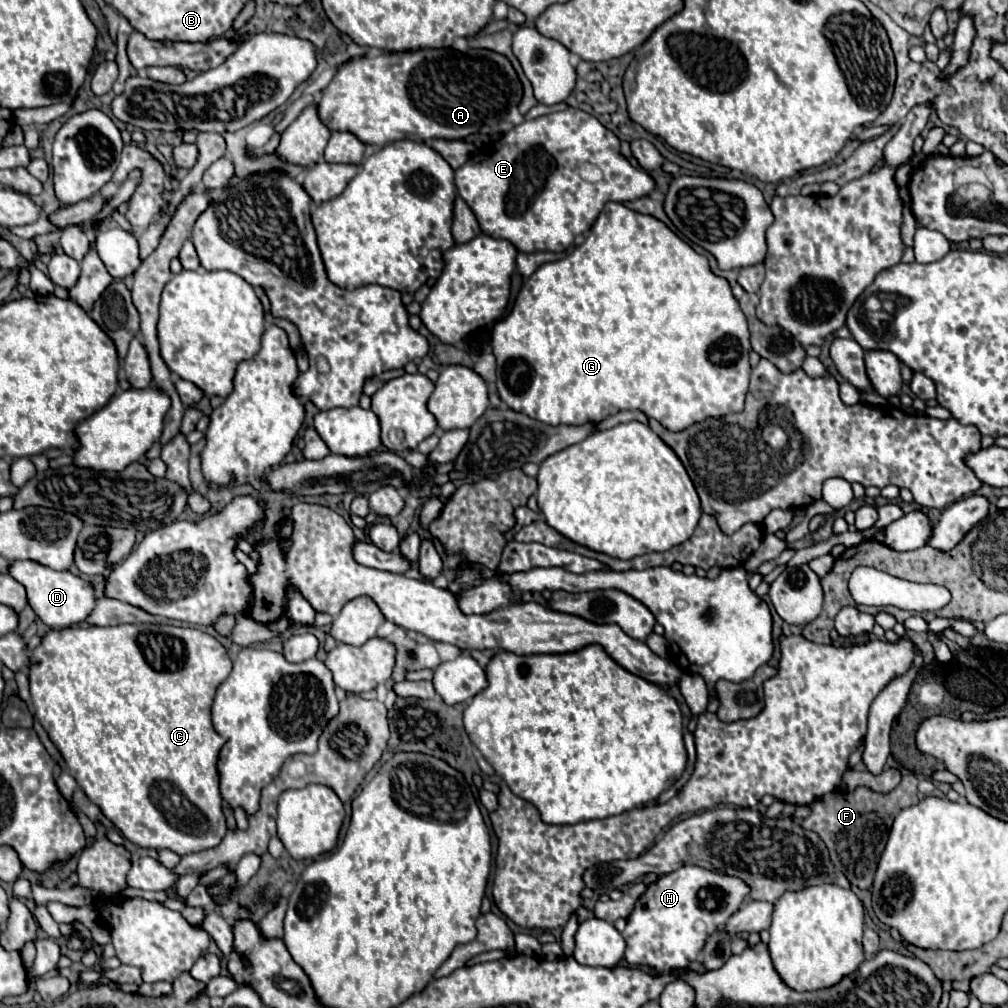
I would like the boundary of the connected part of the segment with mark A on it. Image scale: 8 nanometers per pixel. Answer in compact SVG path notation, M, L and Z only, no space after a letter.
M424 48L424 50L408 50L408 52L382 52L376 56L362 56L362 58L352 58L334 78L332 82L322 90L322 98L318 100L318 112L320 112L320 120L330 128L330 130L346 130L356 134L364 144L374 144L374 146L384 146L388 142L396 142L396 140L430 140L430 138L442 138L442 140L460 140L466 136L476 134L482 126L498 126L500 120L508 114L508 110L514 104L520 104L524 94L522 82L514 70L514 66L510 64L510 60L504 54L486 50L486 48L470 48L468 52L458 52L454 48Z

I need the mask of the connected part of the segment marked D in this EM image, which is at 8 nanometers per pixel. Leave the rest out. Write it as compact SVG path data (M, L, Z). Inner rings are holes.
M16 560L10 566L10 574L26 586L28 592L28 602L36 616L50 628L68 628L74 624L82 624L88 614L94 610L96 604L96 594L90 582L74 576L72 572L58 572L52 568L46 568L38 562L32 560Z

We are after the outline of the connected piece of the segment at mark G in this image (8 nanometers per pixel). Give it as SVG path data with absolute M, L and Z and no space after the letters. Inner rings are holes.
M610 202L610 214L602 212L598 216L584 244L574 248L574 252L568 254L566 258L540 266L540 270L536 270L536 274L528 278L528 282L522 286L514 302L512 312L494 324L492 348L498 362L496 388L498 388L500 400L508 404L508 408L528 414L530 418L536 418L550 426L558 426L558 424L582 426L586 422L588 424L600 422L606 416L616 414L620 410L640 410L646 416L656 418L664 428L672 432L680 432L692 426L694 422L704 422L706 418L720 418L732 412L740 412L744 408L744 398L748 392L750 332L748 332L746 316L740 310L728 280L712 274L708 260L698 252L694 252L686 242L682 242L666 224L662 224L654 216L634 212L618 202Z

